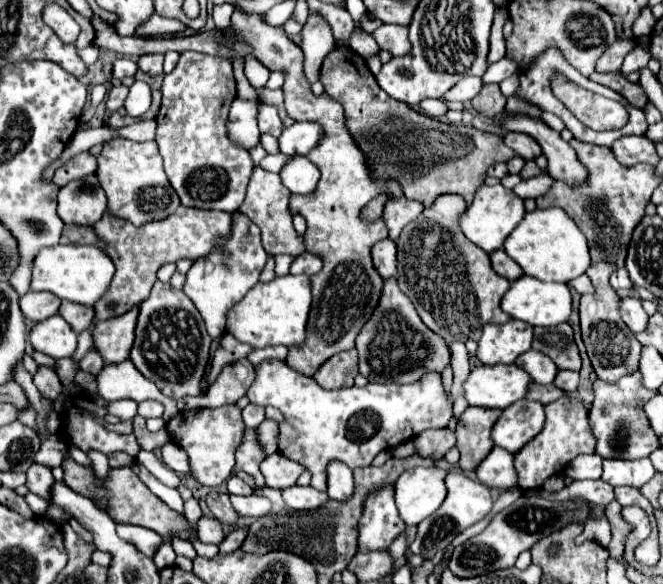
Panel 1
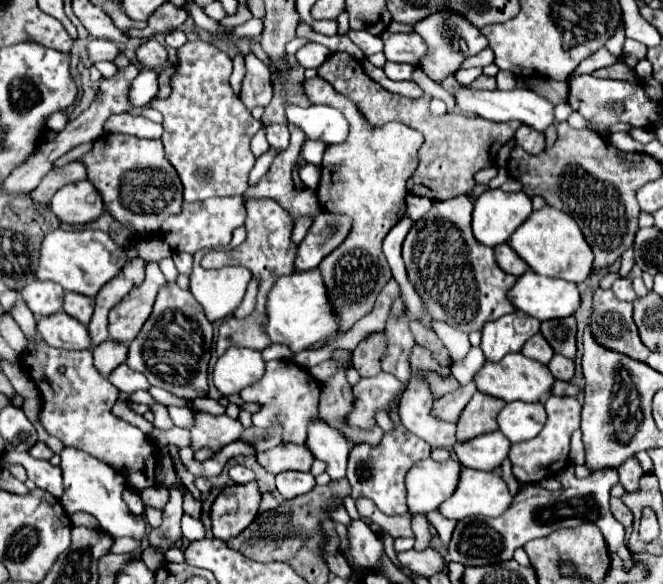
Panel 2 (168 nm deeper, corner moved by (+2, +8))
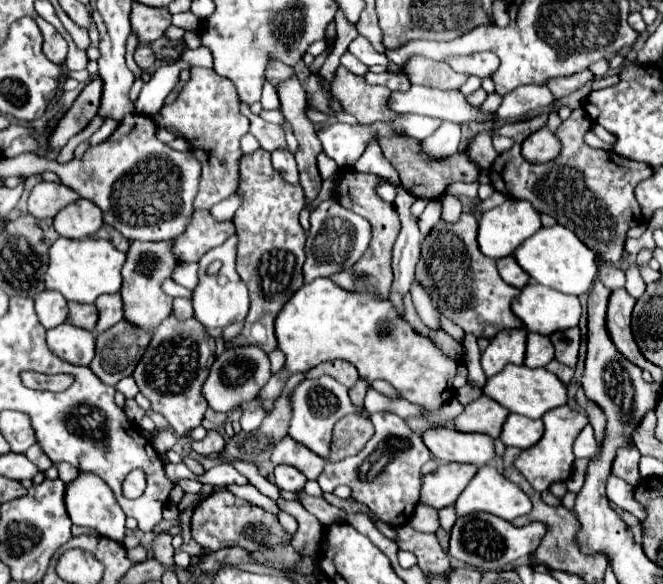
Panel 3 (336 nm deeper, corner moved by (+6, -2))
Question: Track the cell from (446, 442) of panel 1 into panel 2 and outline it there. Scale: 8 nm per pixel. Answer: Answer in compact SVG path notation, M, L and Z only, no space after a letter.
M468 382L468 384L460 386L458 390L454 390L454 394L446 394L446 396L438 398L434 402L434 414L438 414L438 418L444 418L446 422L458 422L460 412L470 402L474 392L476 392L474 382Z

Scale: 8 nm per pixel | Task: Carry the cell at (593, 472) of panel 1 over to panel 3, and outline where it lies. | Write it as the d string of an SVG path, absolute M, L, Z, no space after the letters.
M588 424L576 438L574 442L574 456L576 458L590 458L596 452L596 440L594 440L594 430Z

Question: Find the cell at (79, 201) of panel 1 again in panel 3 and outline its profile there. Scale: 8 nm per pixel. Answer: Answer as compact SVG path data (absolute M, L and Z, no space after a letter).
M78 198L54 216L54 228L64 238L86 238L102 226L102 212L94 202Z

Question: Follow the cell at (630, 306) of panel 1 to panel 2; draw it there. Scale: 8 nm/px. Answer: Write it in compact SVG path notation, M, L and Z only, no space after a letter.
M618 276L618 278L612 282L612 290L614 290L614 294L616 294L620 300L626 300L626 302L634 302L634 300L636 300L636 292L632 290L632 280L630 280L630 278Z

